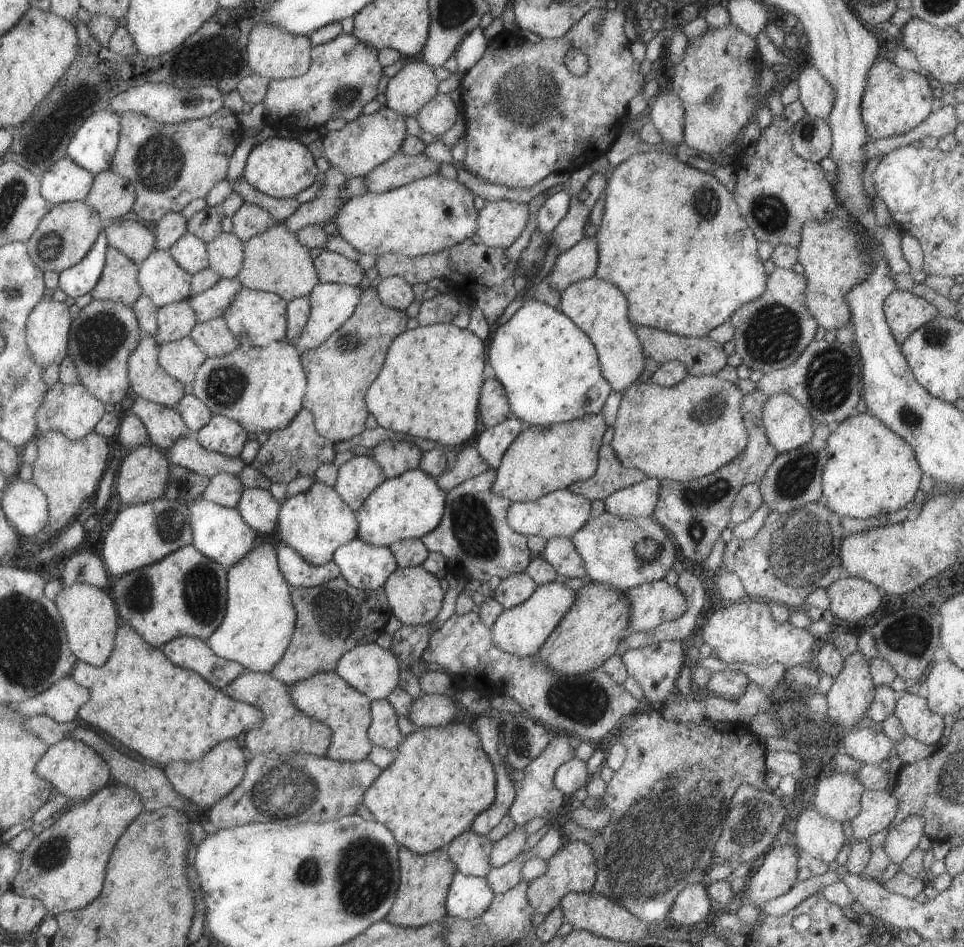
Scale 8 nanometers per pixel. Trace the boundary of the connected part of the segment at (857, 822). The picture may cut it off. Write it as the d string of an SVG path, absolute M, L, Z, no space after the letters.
M863 789L860 809L850 820L852 840L866 840L877 831L887 828L895 818L897 807L897 801L891 793Z

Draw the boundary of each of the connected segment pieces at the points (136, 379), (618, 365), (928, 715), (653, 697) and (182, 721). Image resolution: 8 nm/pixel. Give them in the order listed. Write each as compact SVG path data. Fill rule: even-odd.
M142 334L127 357L128 385L137 397L175 409L184 395L182 382L169 376L158 363L159 342Z
M594 276L570 284L559 294L557 308L589 340L595 349L603 380L614 393L621 393L643 372L645 354L627 318L625 297L616 286Z
M901 693L892 714L899 719L904 734L926 745L935 745L943 734L940 714L928 709L923 693Z
M661 641L638 649L627 649L621 654L627 675L632 676L642 688L643 701L651 704L660 702L663 706L662 700L665 700L667 694L673 690L673 684L675 684L675 679L683 664L682 643L682 641Z
M119 623L113 642L114 647L101 666L94 667L83 661L73 665L69 676L90 694L89 700L77 710L77 720L81 719L83 724L97 732L109 734L145 760L161 767L171 761L196 761L219 741L237 738L241 732L256 729L261 724L262 712L258 708L229 698L199 674L169 662L160 648L147 644L127 623Z

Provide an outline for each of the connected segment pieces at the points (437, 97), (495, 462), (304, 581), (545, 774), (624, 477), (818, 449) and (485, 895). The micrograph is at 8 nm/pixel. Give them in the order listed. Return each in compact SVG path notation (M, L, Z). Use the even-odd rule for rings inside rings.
M437 93L417 111L415 120L421 131L441 137L457 121L457 108L447 93Z
M510 415L503 422L486 428L477 436L476 449L479 456L496 471L503 453L513 439L527 427L526 422Z
M287 545L277 546L276 555L279 572L291 587L320 586L340 575L338 566L332 560L319 566L310 565Z
M552 732L547 746L538 754L523 771L523 779L520 782L512 780L515 796L507 815L509 815L515 825L525 826L531 818L542 818L546 823L556 821L556 814L560 810L561 803L564 802L564 794L555 788L553 784L554 772L558 766L574 757L574 750L569 745L567 734Z
M612 446L598 448L598 463L591 478L569 484L567 490L590 500L604 500L612 492L637 484L645 478L639 469L625 468L615 456Z
M813 421L812 437L809 442L793 450L778 453L773 462L765 470L763 478L758 482L762 502L768 509L778 513L790 512L798 506L822 500L822 470L827 460L826 438L829 436L828 425Z
M455 871L446 894L445 912L458 919L472 919L487 910L494 892L485 877L474 877Z

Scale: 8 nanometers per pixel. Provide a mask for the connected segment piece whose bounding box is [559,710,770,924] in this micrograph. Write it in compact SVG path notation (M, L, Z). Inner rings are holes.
M660 710L646 711L644 714L637 713L629 726L615 731L617 742L625 747L626 757L621 768L616 770L611 779L606 782L605 790L603 790L601 796L602 804L611 811L608 823L603 828L590 831L566 820L562 821L559 830L565 841L581 841L591 847L596 862L596 879L592 886L592 891L595 894L603 895L609 898L609 900L616 902L619 906L625 907L633 916L645 921L647 924L661 922L667 916L677 893L688 884L701 882L707 868L710 868L711 863L709 860L711 860L711 856L714 854L714 844L721 834L722 822L735 789L739 785L749 785L760 791L767 790L764 754L770 745L767 745L766 741L755 735L750 727L745 724L740 724L740 728L731 730L731 732L723 732L721 728L717 728L717 726L707 724L706 722L696 724L689 721L683 723L681 721L664 720L660 715Z

